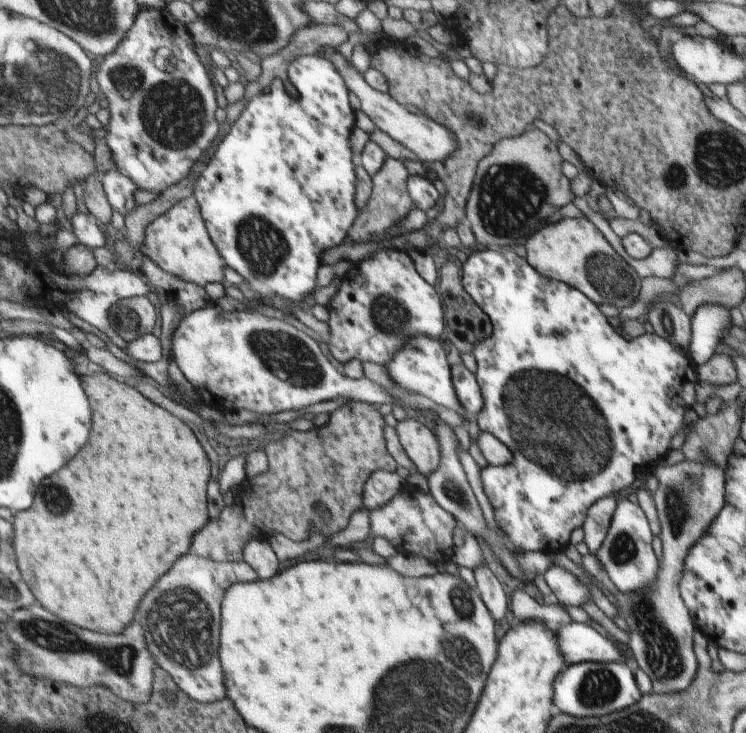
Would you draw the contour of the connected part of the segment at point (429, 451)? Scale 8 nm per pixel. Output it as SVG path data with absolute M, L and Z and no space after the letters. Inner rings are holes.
M407 418L399 422L395 430L406 455L422 475L428 477L439 469L441 463L438 440L420 419Z

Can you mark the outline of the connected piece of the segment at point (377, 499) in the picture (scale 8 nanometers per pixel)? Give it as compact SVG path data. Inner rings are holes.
M376 471L371 478L367 480L366 494L364 495L364 506L369 512L387 504L395 498L397 493L405 489L405 481L398 476L396 472Z

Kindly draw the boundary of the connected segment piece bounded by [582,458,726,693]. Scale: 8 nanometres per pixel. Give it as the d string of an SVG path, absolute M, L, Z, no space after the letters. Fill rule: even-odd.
M708 461L680 462L674 466L656 466L651 473L660 481L653 502L660 524L662 541L662 570L658 572L655 587L624 593L616 589L608 574L599 567L594 554L582 558L582 566L614 598L618 616L624 619L630 631L628 653L636 666L652 681L653 693L672 693L691 687L697 672L693 650L694 618L682 596L683 571L688 552L715 523L716 516L726 503L726 473Z

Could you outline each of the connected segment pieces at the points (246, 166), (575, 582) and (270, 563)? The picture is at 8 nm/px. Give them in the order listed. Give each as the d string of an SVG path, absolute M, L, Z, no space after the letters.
M302 56L300 60L294 60L288 66L288 78L291 85L298 93L297 98L291 97L285 88L284 83L275 78L270 84L270 92L263 92L258 96L252 96L246 108L242 110L240 117L232 124L232 128L224 140L220 142L218 150L196 184L194 184L194 197L199 201L203 210L203 216L207 222L207 228L214 240L219 252L232 270L236 270L244 282L254 290L260 292L262 298L280 296L286 298L286 302L302 302L314 288L316 288L316 268L318 268L318 254L322 254L326 248L334 248L348 239L347 232L354 226L359 216L358 205L355 203L355 195L358 193L358 169L352 160L352 148L350 148L350 134L355 128L355 110L350 106L350 94L343 76L340 76L339 69L326 60L324 56Z
M552 564L543 574L552 589L553 599L562 606L581 606L586 599L591 599L587 584L560 566Z
M250 540L244 546L244 561L255 569L262 580L276 576L281 570L281 562L267 540Z

